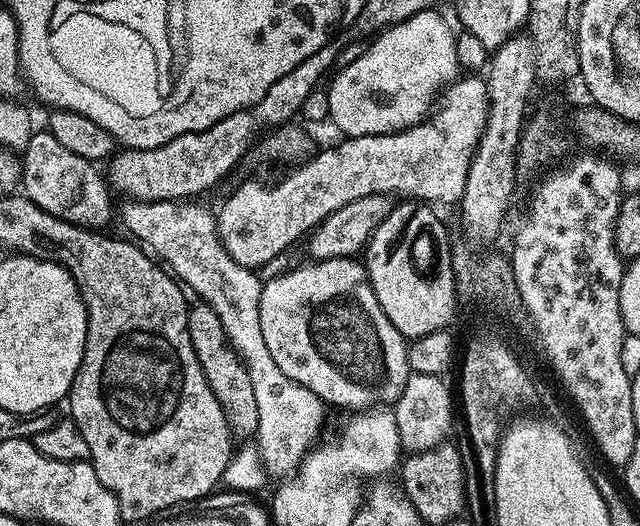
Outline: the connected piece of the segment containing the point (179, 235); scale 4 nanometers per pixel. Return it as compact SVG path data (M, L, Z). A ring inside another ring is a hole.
M126 200L122 206L122 222L131 239L141 243L155 259L161 260L177 281L187 283L199 299L220 316L220 324L224 324L228 340L248 368L252 389L256 391L256 408L260 411L256 445L262 453L262 463L271 475L286 476L297 467L319 437L318 429L322 426L327 407L312 391L296 384L276 368L276 360L272 360L272 352L268 352L268 344L264 344L264 332L260 332L263 279L258 279L251 267L236 264L236 260L228 256L218 235L215 211L205 210L200 203L198 200Z

